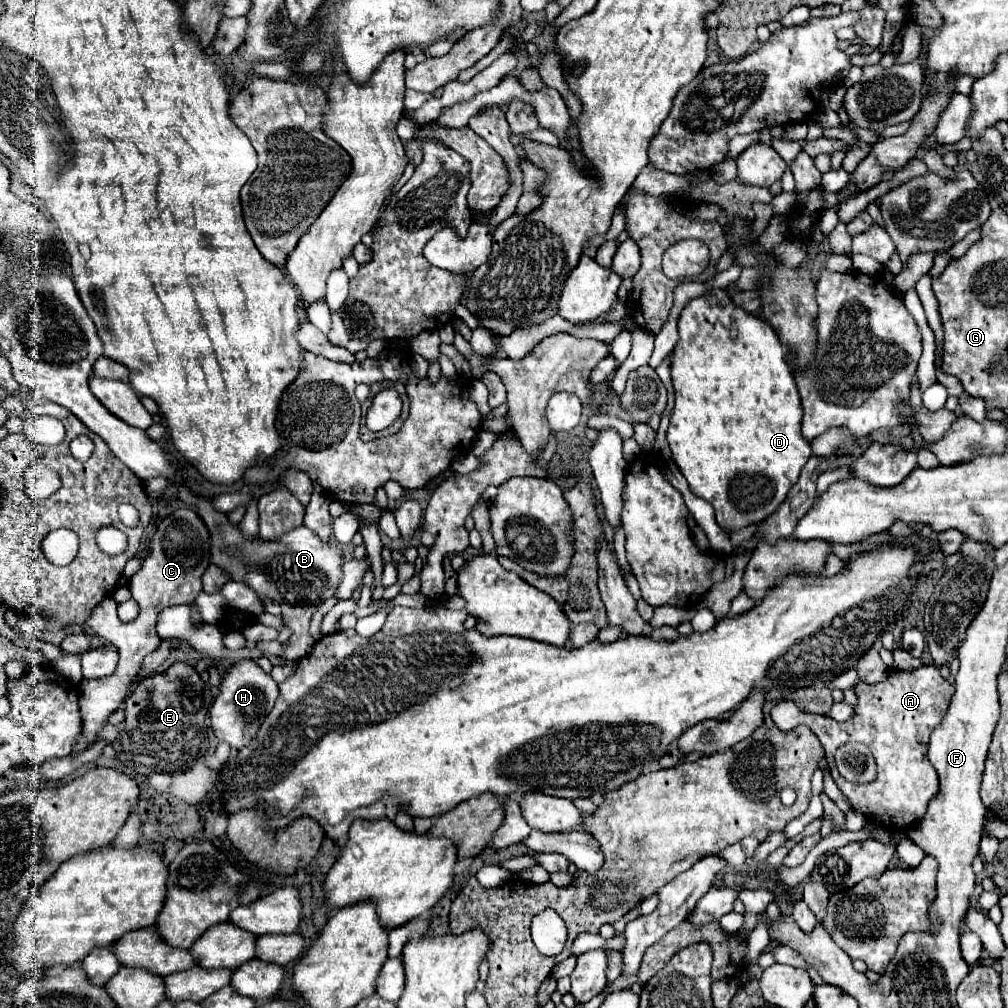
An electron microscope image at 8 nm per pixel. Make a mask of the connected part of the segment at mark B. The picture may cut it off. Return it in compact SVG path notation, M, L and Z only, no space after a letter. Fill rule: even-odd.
M178 485L178 491L180 491L178 499L196 509L196 513L206 521L206 527L210 529L212 561L220 569L224 569L234 581L244 581L256 593L266 595L282 605L286 631L282 631L278 637L278 641L282 641L284 645L278 657L288 661L300 661L302 657L306 657L314 645L314 637L308 631L310 619L322 601L332 599L336 595L338 583L342 579L342 565L344 565L342 545L320 541L320 537L304 525L292 529L290 533L282 535L276 541L262 541L260 537L244 539L240 529L230 525L226 515L214 511L208 499L196 497L184 485Z

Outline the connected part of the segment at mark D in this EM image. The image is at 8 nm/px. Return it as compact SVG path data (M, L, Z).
M714 289L710 293L706 293L704 297L698 297L694 301L690 301L680 315L678 321L678 333L680 333L680 341L672 353L672 385L676 391L676 405L670 417L670 427L668 427L668 443L670 443L670 451L672 451L672 459L678 465L680 473L686 477L690 491L698 497L702 497L704 501L710 501L714 511L716 511L716 521L722 529L736 531L736 529L744 529L752 523L760 523L764 521L768 515L772 515L778 505L786 499L788 489L798 481L802 467L806 465L806 461L812 455L810 443L804 439L800 425L802 425L802 405L800 405L800 395L798 395L798 387L794 381L794 375L790 373L790 367L784 361L784 347L776 335L776 331L762 319L756 319L754 315L742 311L738 305L732 303L732 299L722 291L722 289Z

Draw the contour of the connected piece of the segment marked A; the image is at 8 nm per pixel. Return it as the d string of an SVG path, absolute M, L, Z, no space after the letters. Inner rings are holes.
M922 665L914 671L890 671L888 677L876 685L858 683L854 687L858 703L848 721L836 723L826 715L806 715L794 705L794 701L780 701L772 707L772 719L780 729L793 729L797 725L810 725L818 735L830 765L830 773L840 787L840 791L852 803L852 809L860 811L868 821L880 819L884 827L894 831L906 831L918 823L934 793L938 793L938 775L932 769L926 749L930 733L946 715L950 699L954 695L954 685L944 679L936 665ZM848 741L866 743L878 765L878 779L868 785L856 785L842 779L834 765L834 753L840 745Z

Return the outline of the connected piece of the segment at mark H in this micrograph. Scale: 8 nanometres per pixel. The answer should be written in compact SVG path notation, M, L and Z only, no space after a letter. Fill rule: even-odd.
M238 661L234 663L220 685L220 693L210 709L210 719L212 719L212 729L218 741L228 741L232 749L242 749L254 739L254 733L258 731L258 725L262 719L270 713L274 707L274 701L278 697L278 685L276 681L266 675L256 661Z

